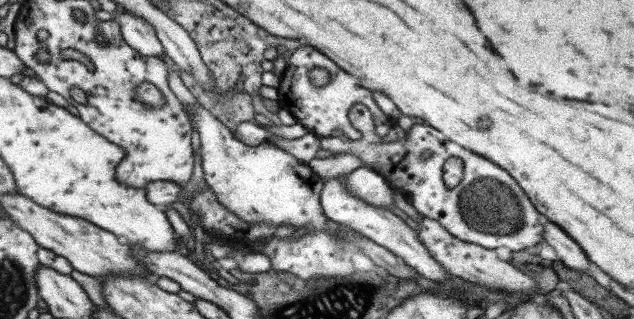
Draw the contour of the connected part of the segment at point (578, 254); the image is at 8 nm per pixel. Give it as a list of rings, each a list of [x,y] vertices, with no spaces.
[[[543,222],[543,244],[549,246],[559,260],[577,272],[587,272],[587,256],[583,250],[553,222]]]

